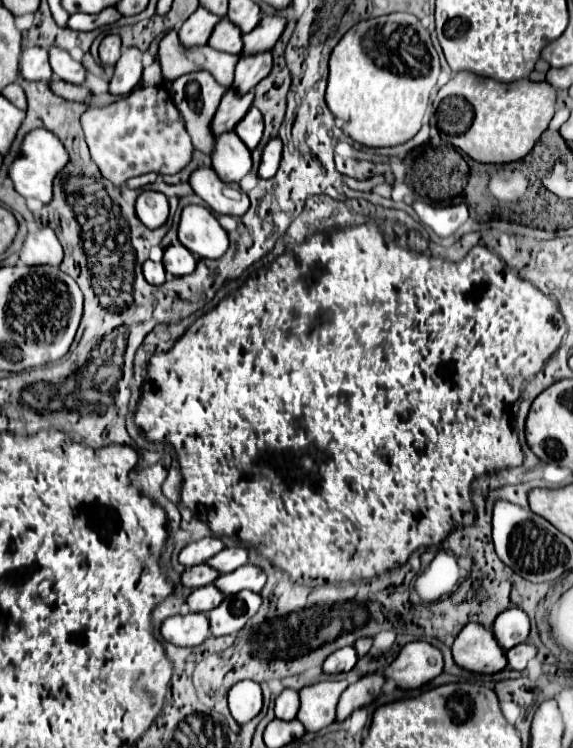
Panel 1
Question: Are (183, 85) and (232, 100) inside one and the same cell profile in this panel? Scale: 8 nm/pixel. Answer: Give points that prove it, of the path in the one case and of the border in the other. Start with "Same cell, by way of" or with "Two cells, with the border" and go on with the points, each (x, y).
Two cells, with the border (216, 136), (211, 125), (216, 110), (219, 108), (221, 99), (227, 92), (227, 89)

